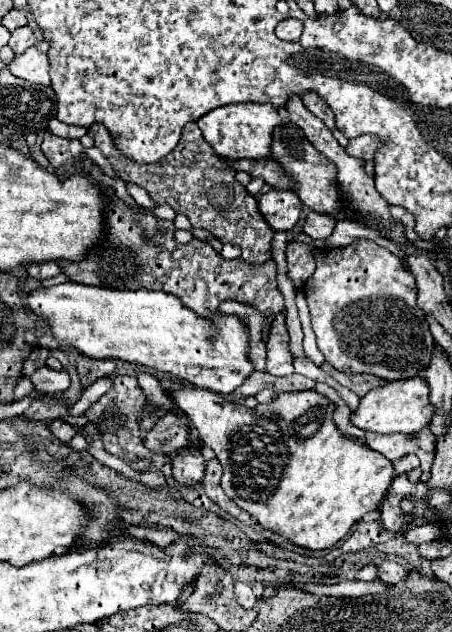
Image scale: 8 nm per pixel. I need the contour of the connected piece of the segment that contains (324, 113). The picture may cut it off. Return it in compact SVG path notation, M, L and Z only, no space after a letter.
M307 93L307 97L303 99L305 107L315 115L319 117L329 129L335 129L335 117L331 113L331 109L327 107L327 103L321 99L321 97L315 97L315 93Z

